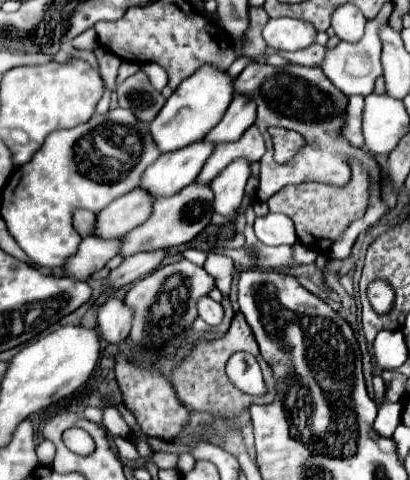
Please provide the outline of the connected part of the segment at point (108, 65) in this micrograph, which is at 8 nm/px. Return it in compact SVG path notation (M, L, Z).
M112 54L112 58L106 58L106 60L100 60L100 72L106 76L106 86L110 90L116 88L116 74L118 74L118 66L120 66L120 58L116 54Z

